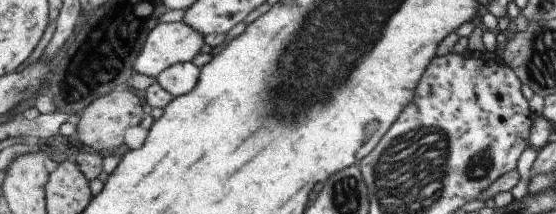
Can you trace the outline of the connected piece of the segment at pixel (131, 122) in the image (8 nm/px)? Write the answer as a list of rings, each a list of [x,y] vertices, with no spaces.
[[[117,88],[112,93],[92,102],[76,120],[78,140],[91,146],[97,152],[111,152],[125,143],[128,128],[141,124],[143,120],[143,104],[135,92],[125,88]]]

